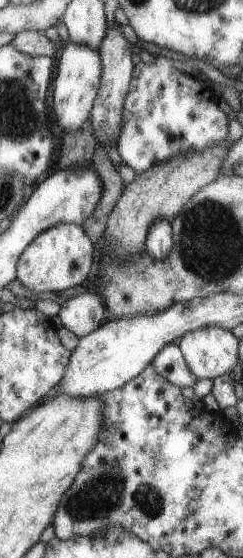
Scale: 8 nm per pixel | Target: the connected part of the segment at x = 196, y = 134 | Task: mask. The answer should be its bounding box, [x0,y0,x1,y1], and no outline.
[116,57,227,174]

